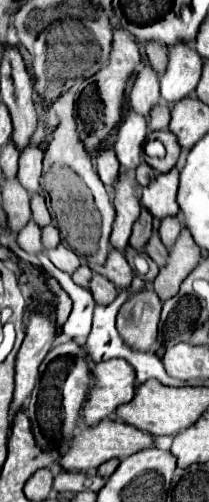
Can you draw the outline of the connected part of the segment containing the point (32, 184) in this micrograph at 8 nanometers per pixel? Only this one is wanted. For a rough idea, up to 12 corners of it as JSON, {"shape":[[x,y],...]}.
{"shape":[[42,147],[20,153],[18,181],[28,193],[42,193]]}

